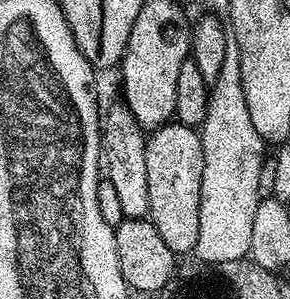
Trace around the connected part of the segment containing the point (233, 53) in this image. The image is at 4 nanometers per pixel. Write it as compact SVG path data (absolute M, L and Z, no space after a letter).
M226 29L227 51L219 78L211 86L207 118L199 129L203 142L203 190L199 194L199 242L195 249L200 263L220 266L246 258L251 246L252 225L262 197L259 173L267 159L265 140L256 133L243 93L239 67L239 44L232 29Z

